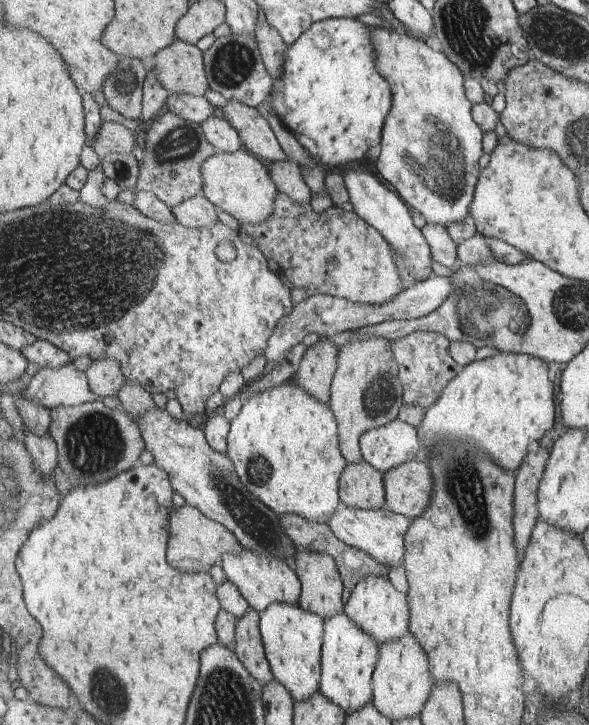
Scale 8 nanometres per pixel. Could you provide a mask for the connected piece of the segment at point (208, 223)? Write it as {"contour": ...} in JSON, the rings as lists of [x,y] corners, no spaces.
{"contour":[[[203,193],[174,206],[172,211],[179,224],[191,228],[213,228],[219,220],[215,205]]]}

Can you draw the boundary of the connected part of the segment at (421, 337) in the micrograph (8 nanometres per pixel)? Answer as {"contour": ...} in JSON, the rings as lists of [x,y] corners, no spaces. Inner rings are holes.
{"contour":[[[421,331],[408,337],[393,340],[392,349],[401,370],[401,382],[405,390],[404,403],[417,403],[427,409],[431,408],[443,394],[443,390],[464,372],[450,354],[451,340],[445,334],[434,331]]]}

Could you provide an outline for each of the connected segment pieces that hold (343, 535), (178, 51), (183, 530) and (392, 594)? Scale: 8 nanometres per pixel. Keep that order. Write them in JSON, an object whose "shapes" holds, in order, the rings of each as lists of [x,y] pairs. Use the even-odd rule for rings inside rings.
{"shapes":[[[[344,503],[340,505],[338,512],[336,511],[327,521],[339,540],[367,552],[377,561],[391,567],[399,567],[403,564],[406,552],[406,535],[410,531],[412,523],[411,518],[392,512],[385,506],[381,509],[366,510],[352,508]]],[[[177,40],[165,50],[158,52],[149,63],[158,72],[159,80],[171,93],[185,93],[198,97],[205,96],[210,91],[210,80],[206,73],[204,52],[190,42]]],[[[188,503],[172,513],[168,561],[175,569],[189,573],[210,572],[214,564],[221,562],[224,555],[232,553],[239,555],[244,550],[234,532],[230,532],[222,523],[212,520]]],[[[370,575],[353,586],[352,595],[345,605],[345,612],[362,630],[375,638],[379,646],[398,640],[410,632],[411,608],[408,594],[393,586],[388,576]]]]}

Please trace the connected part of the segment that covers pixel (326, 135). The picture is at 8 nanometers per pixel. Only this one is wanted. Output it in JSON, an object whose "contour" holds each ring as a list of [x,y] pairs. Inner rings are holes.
{"contour":[[[328,18],[314,24],[294,45],[288,47],[284,56],[282,76],[275,82],[270,110],[314,162],[323,168],[345,166],[355,160],[362,162],[371,146],[382,144],[382,132],[393,97],[389,81],[377,70],[371,27],[365,26],[357,18]]]}

